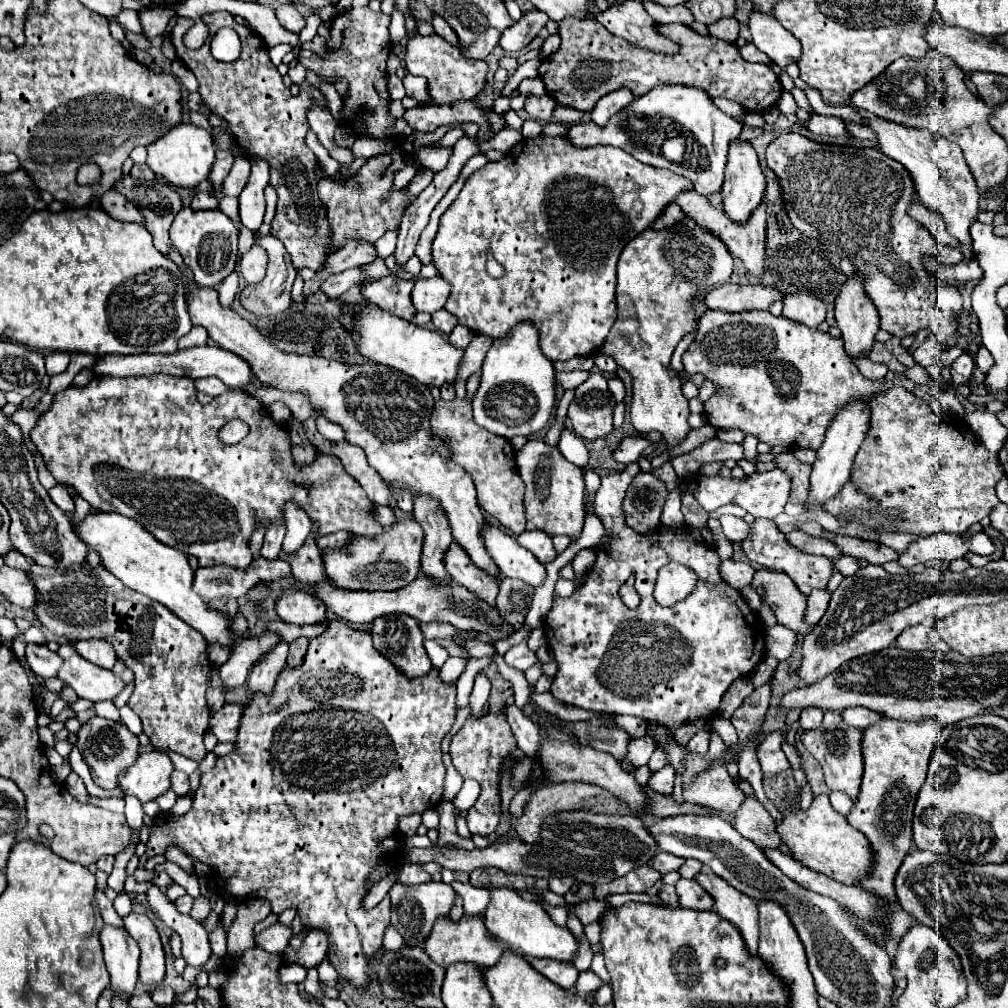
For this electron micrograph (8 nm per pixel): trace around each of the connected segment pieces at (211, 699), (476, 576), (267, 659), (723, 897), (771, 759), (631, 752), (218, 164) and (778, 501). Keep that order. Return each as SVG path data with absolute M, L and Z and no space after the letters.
M209 688L206 693L206 699L211 711L215 712L225 705L225 694L222 688Z
M449 547L449 553L445 553L445 569L451 573L455 583L463 585L465 589L469 589L469 593L477 595L481 601L495 607L495 597L499 589L497 581L493 581L487 573L477 569L463 547Z
M279 641L267 655L263 655L263 659L253 667L251 675L249 675L249 691L251 693L271 693L277 675L281 673L281 669L287 665L287 643Z
M697 873L697 883L713 897L715 905L713 911L719 913L723 919L731 921L735 929L741 933L747 949L751 955L757 955L759 945L759 911L757 903L743 895L741 891L733 889L727 881L717 877L715 873Z
M765 741L763 745L757 747L757 759L763 773L781 773L789 769L789 761L781 751L781 745L773 745Z
M645 735L645 737L641 737L641 739L633 739L633 741L629 743L629 749L627 749L623 761L627 761L631 767L647 765L647 761L649 761L649 757L653 755L655 747L657 747L657 745L655 745L653 737L649 737L649 735Z
M217 149L217 159L215 159L215 165L213 165L213 171L209 175L209 181L213 181L213 185L219 189L223 179L229 175L231 167L233 167L233 161L235 157L231 155L231 151L225 151L225 149Z
M779 468L764 473L753 473L742 479L723 479L721 475L715 475L715 477L693 477L687 483L689 483L689 489L693 489L699 505L705 511L711 513L711 511L719 509L721 505L727 505L727 503L731 503L735 499L735 503L745 507L755 519L759 519L759 517L773 519L779 513L783 513L783 507L787 503L791 490L790 477Z

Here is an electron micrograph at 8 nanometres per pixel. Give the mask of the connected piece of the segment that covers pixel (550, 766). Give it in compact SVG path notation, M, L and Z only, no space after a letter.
M539 723L545 731L547 731L547 741L541 745L541 769L545 769L545 781L541 781L541 785L529 785L529 789L519 789L517 795L511 801L509 812L512 817L518 818L521 815L521 809L525 807L525 801L529 801L529 797L533 795L533 791L545 787L545 785L553 785L553 783L565 783L565 781L589 781L591 785L601 785L603 789L609 789L609 793L613 793L615 797L621 797L621 801L629 801L629 805L633 805L633 809L645 809L647 799L643 787L635 781L633 773L625 771L623 765L609 753L597 751L589 745L581 745L575 739L571 739L567 733L559 733L553 727L545 727L543 723Z

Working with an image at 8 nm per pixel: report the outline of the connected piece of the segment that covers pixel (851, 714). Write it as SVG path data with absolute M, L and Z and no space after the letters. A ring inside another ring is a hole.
M849 707L849 709L843 709L841 711L841 719L847 723L847 725L853 725L853 727L867 727L867 725L873 725L881 719L879 713L867 709L867 707Z

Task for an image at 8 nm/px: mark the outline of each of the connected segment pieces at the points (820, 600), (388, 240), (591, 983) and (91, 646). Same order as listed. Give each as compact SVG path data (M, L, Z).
M815 589L815 591L807 597L807 611L805 611L805 623L807 623L807 625L815 625L815 623L823 617L829 599L831 599L831 595L829 595L825 589L823 589L823 591L821 591L821 589Z
M387 231L379 241L377 241L377 259L385 259L395 251L395 241L397 241L397 231Z
M585 971L585 973L581 973L581 975L579 975L579 979L577 979L577 983L575 983L575 991L577 991L579 995L585 995L587 991L599 989L601 985L603 985L603 981L599 979L595 973Z
M101 639L77 641L75 649L83 659L87 659L103 669L113 669L113 665L117 663L117 655L113 653L113 645L109 645L107 641L101 641Z

